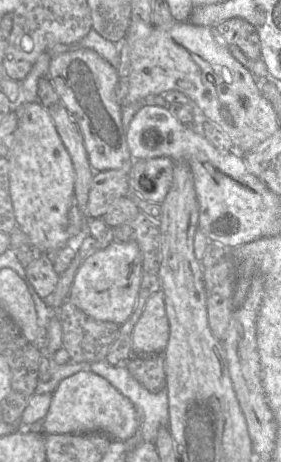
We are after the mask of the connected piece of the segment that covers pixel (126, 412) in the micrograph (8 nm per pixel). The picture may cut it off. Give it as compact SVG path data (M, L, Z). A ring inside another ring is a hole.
M81 371L62 380L53 392L43 428L45 434L102 432L113 440L126 441L134 436L138 425L137 411L128 398L103 377L92 371Z

